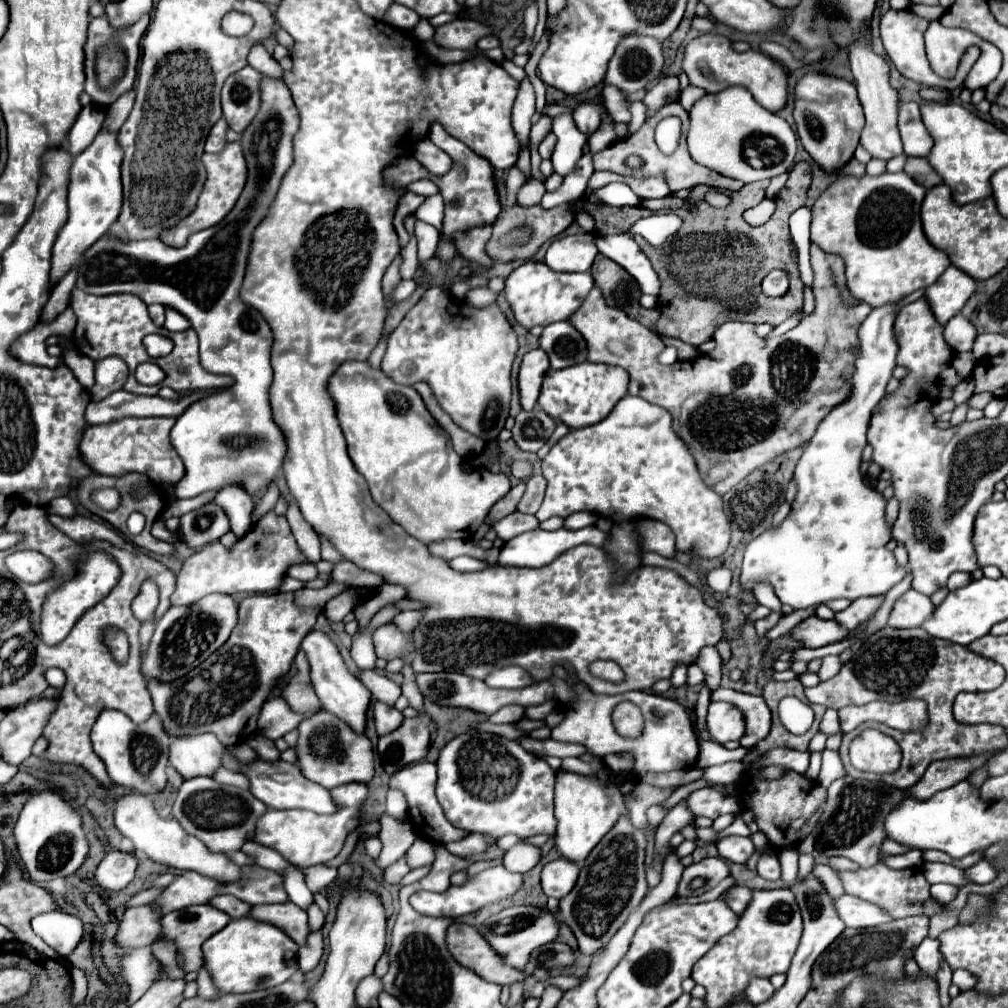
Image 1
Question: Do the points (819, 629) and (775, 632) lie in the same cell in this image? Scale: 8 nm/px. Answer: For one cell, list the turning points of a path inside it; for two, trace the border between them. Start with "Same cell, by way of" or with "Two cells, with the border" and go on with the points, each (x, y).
Two cells, with the border (790, 633), (791, 630), (797, 627), (803, 620), (805, 620), (805, 618), (809, 618), (809, 616), (816, 615)

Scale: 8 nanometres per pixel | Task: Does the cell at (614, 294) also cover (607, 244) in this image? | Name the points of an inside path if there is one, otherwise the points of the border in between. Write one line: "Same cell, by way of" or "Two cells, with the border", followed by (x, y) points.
Two cells, with the border (599, 253), (614, 260), (631, 274), (638, 282), (642, 295)

